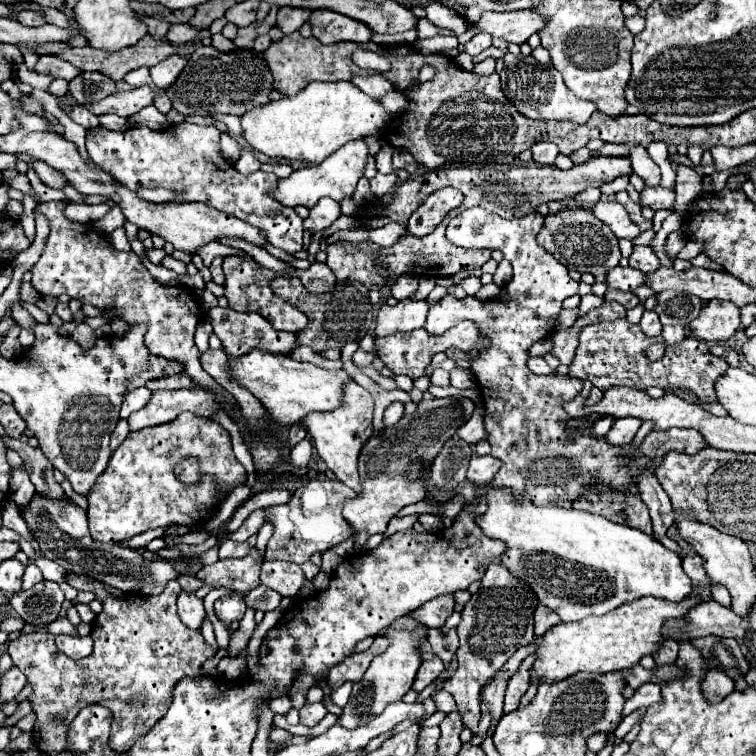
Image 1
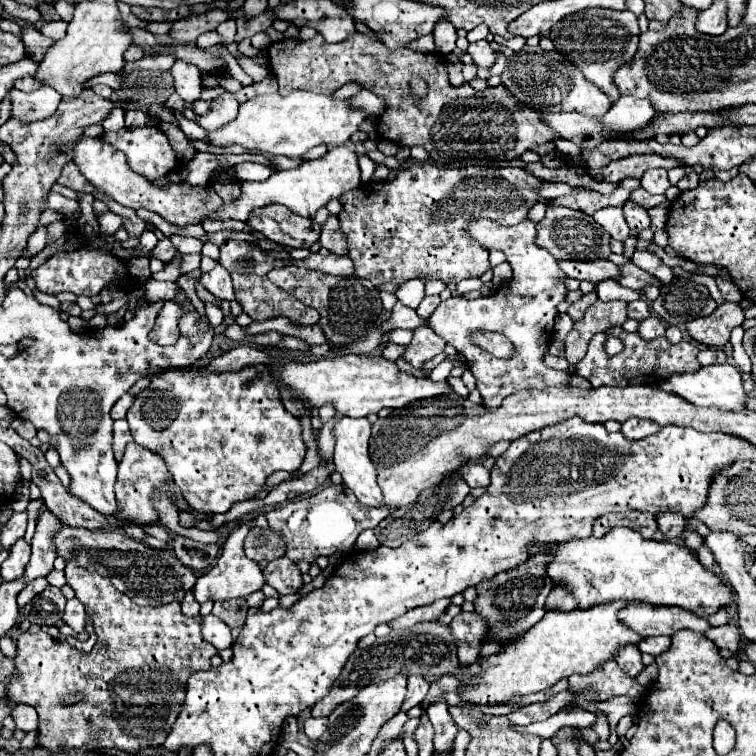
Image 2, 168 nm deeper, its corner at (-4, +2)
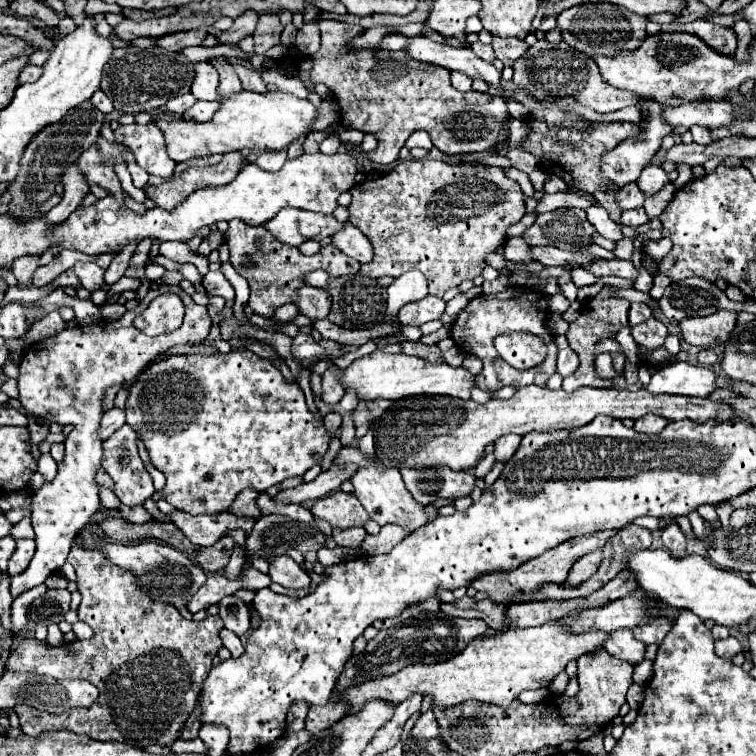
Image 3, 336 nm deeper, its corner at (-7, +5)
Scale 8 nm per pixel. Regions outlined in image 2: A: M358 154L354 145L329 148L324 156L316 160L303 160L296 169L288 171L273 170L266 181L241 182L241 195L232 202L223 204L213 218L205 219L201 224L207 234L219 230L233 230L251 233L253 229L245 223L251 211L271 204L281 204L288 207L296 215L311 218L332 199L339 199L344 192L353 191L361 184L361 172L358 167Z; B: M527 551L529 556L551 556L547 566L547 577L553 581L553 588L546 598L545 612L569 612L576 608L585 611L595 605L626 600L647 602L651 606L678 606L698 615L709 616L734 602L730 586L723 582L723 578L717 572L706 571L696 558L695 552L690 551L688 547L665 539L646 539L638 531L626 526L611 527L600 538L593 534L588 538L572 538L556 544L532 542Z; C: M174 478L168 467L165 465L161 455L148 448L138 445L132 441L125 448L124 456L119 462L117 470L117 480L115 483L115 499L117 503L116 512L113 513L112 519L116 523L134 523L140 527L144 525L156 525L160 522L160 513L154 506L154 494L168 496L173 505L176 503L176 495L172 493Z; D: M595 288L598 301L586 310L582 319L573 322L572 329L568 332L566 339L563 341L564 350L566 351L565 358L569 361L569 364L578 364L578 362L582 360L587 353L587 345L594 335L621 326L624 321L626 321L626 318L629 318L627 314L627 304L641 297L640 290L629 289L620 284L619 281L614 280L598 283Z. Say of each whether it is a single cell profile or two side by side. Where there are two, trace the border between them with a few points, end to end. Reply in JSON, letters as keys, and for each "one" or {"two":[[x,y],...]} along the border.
{"A":{"two":[[213,219],[236,218],[244,221]]},"B":{"two":[[553,586],[556,583],[563,584],[573,596],[577,608]]},"C":"one","D":{"two":[[598,300],[621,299],[626,304]]}}

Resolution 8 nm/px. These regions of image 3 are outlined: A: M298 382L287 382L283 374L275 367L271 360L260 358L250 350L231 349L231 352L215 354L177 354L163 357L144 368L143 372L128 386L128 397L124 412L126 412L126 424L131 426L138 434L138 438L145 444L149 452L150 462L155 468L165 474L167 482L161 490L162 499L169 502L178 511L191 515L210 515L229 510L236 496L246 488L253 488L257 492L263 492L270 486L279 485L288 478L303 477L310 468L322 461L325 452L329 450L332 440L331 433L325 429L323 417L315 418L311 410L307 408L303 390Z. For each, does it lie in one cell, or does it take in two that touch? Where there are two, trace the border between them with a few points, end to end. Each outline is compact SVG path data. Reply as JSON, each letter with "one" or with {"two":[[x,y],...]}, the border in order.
{"A":"one"}

